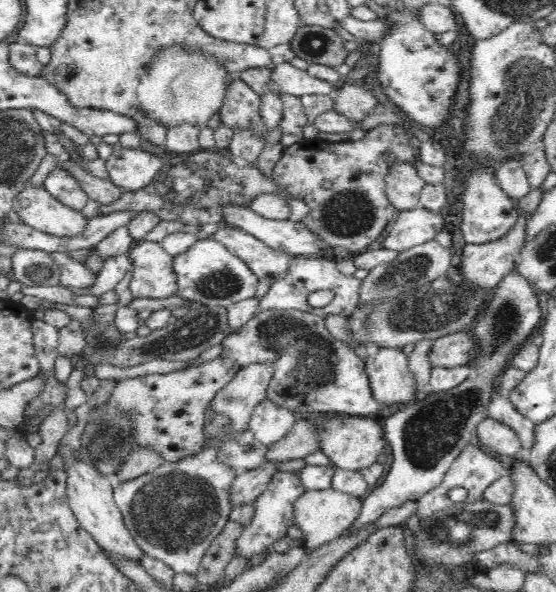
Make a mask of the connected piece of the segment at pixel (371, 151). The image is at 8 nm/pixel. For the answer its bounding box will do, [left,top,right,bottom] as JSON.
[272,124,416,255]

